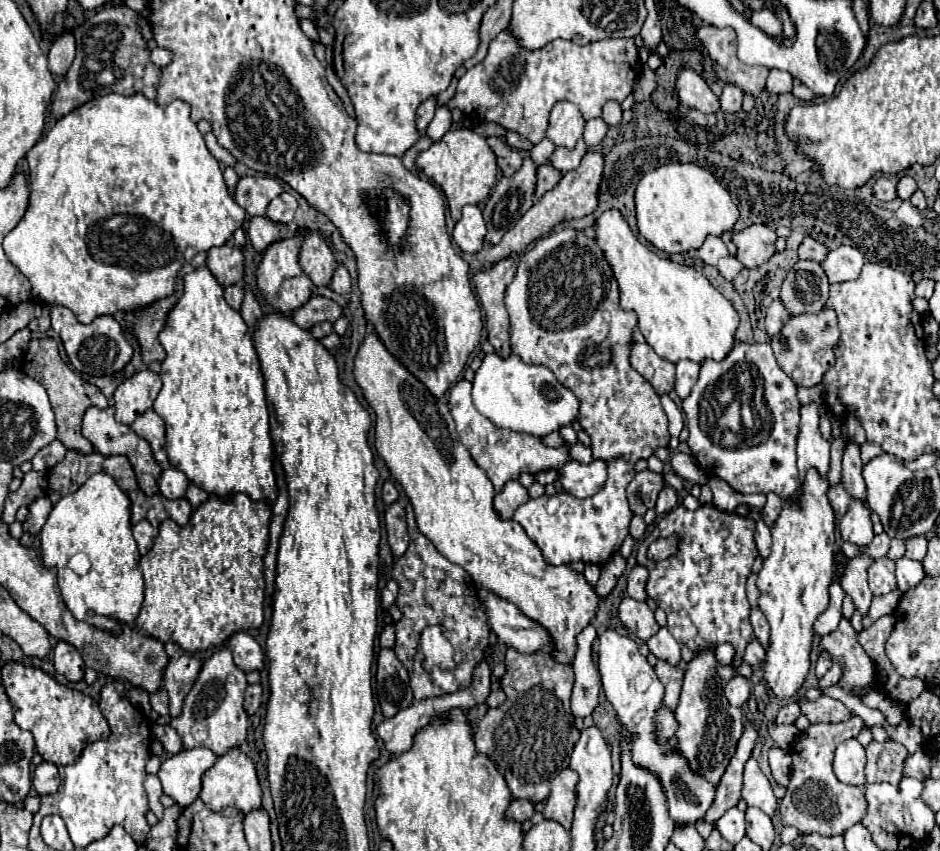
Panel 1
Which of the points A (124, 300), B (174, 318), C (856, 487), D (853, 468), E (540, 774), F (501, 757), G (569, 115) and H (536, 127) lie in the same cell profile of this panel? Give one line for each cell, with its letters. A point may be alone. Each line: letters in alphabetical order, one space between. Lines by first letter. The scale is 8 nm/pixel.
A
B
C D
E F
G
H

